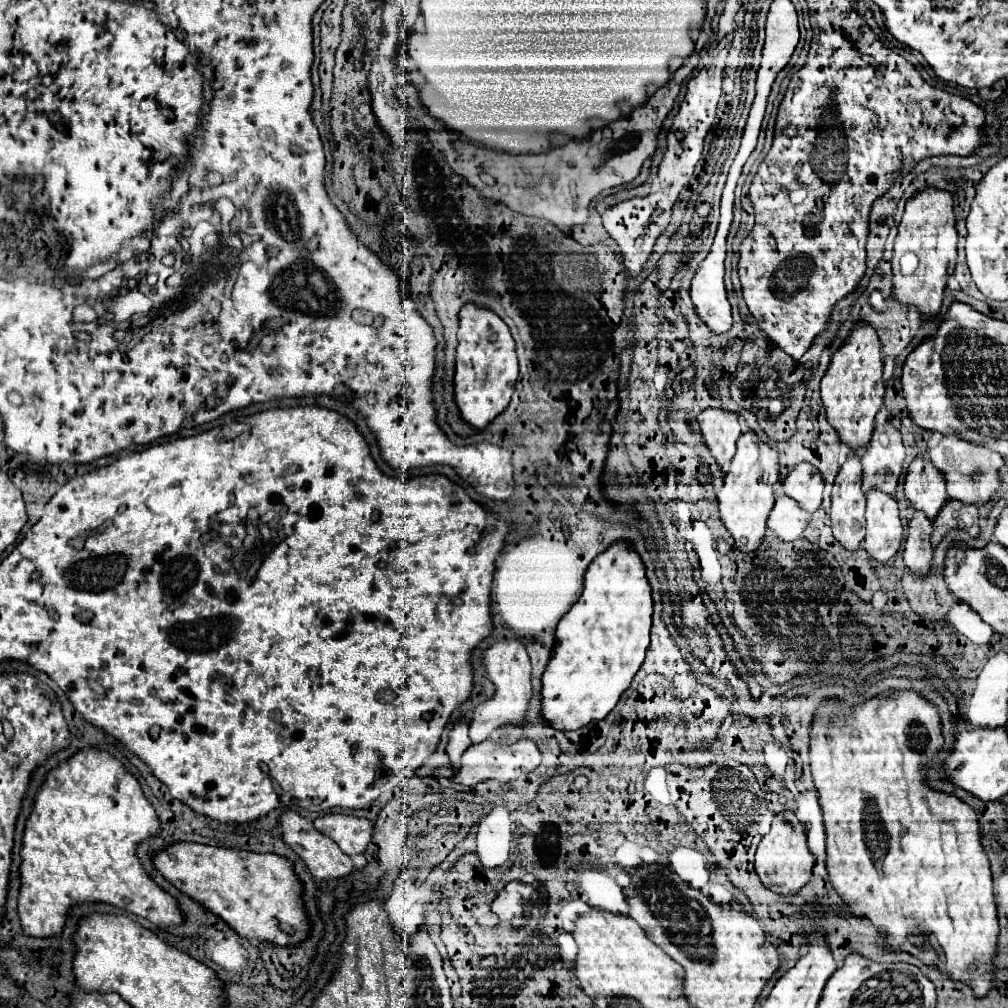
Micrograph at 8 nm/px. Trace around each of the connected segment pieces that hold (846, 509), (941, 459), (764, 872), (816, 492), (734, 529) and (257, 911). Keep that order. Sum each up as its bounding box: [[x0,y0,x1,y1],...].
[[831,452,865,550],[929,435,1001,506],[755,810,815,894],[783,462,825,512],[717,430,779,550],[151,842,309,946]]

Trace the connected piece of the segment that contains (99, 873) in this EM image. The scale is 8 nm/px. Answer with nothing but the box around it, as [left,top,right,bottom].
[17,746,181,938]

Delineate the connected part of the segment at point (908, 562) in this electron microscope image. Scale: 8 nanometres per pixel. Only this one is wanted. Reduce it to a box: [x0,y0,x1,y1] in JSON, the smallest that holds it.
[903,508,933,572]

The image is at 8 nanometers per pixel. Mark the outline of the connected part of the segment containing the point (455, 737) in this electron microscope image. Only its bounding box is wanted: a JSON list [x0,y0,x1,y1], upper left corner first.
[447,718,471,766]

